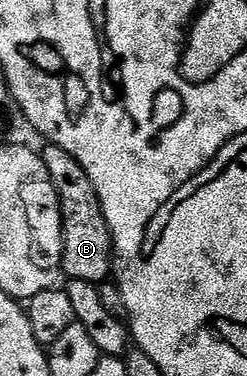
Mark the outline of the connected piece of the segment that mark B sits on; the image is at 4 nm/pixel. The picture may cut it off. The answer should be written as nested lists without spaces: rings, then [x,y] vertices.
[[[46,143],[44,147],[43,159],[47,174],[51,174],[51,182],[61,203],[61,272],[67,274],[69,280],[101,285],[110,279],[113,272],[113,236],[101,209],[99,194],[95,194],[95,186],[91,186],[87,170],[83,170],[83,166],[79,166],[79,162],[75,162],[67,150],[51,143]]]

